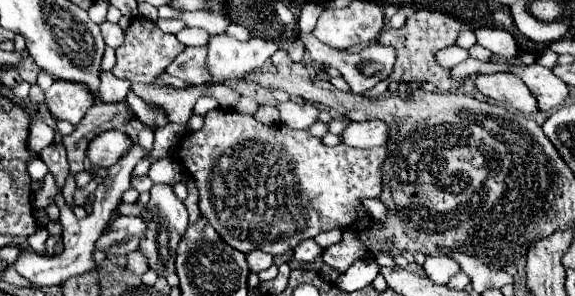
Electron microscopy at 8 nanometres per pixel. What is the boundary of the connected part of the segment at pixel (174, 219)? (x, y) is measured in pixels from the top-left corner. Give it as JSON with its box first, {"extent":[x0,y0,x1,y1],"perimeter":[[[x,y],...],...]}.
{"extent":[138,185,188,277],"perimeter":[[[154,185],[150,189],[150,201],[146,203],[140,217],[146,219],[146,233],[142,235],[138,249],[146,257],[148,267],[152,271],[156,271],[160,277],[174,273],[176,271],[174,269],[176,249],[178,249],[178,243],[180,243],[180,239],[182,239],[182,235],[186,233],[186,227],[188,227],[188,211],[186,211],[184,203],[174,195],[170,185]]]}

